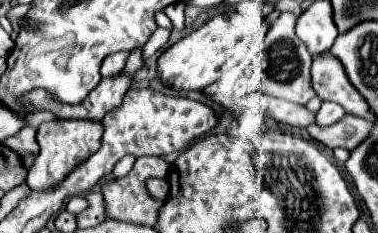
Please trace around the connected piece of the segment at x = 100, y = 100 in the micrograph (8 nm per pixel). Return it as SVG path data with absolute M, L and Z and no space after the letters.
M119 74L113 78L102 78L97 86L97 94L89 94L83 104L59 104L53 102L49 94L31 94L33 104L49 104L55 114L73 114L73 120L95 120L99 122L107 112L113 112L123 102L125 92L131 86L131 78L126 74Z

